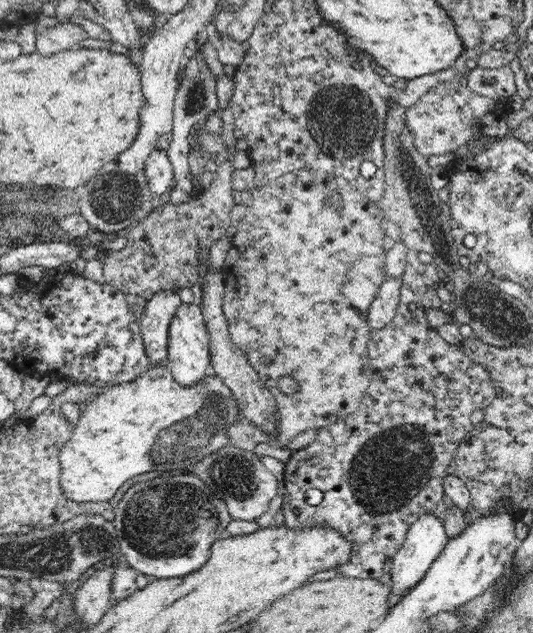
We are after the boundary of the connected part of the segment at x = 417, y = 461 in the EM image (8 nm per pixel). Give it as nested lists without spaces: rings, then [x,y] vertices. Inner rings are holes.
[[[410,251],[407,256],[408,266],[406,272],[402,274],[403,288],[401,288],[401,300],[397,307],[395,316],[391,322],[388,322],[383,328],[373,329],[368,342],[369,358],[371,369],[370,383],[365,390],[363,398],[359,406],[353,413],[347,414],[346,417],[337,421],[335,424],[328,425],[318,429],[318,434],[313,443],[309,446],[293,452],[290,459],[286,463],[284,471],[284,482],[286,486],[286,496],[288,497],[287,505],[284,506],[283,516],[285,526],[293,531],[299,532],[301,529],[312,529],[314,526],[329,527],[335,529],[339,534],[343,535],[347,541],[351,541],[349,550],[349,562],[345,564],[337,564],[333,569],[340,572],[341,577],[349,578],[381,578],[384,574],[389,574],[392,570],[392,558],[404,543],[406,534],[411,525],[417,522],[419,518],[426,514],[435,515],[435,517],[443,518],[445,509],[443,507],[444,497],[444,478],[447,476],[447,467],[451,460],[454,460],[454,454],[461,444],[461,440],[465,436],[469,436],[469,432],[473,430],[473,424],[470,419],[471,414],[475,410],[486,410],[496,398],[496,390],[490,375],[490,372],[481,367],[479,363],[471,361],[461,344],[449,344],[435,328],[429,325],[427,317],[425,317],[425,296],[433,284],[439,284],[442,281],[438,267],[431,263],[429,265],[421,264],[417,258],[417,252]],[[309,488],[317,488],[323,493],[323,502],[319,506],[309,506],[306,501],[305,492]],[[293,508],[301,508],[299,515],[293,514]]]

